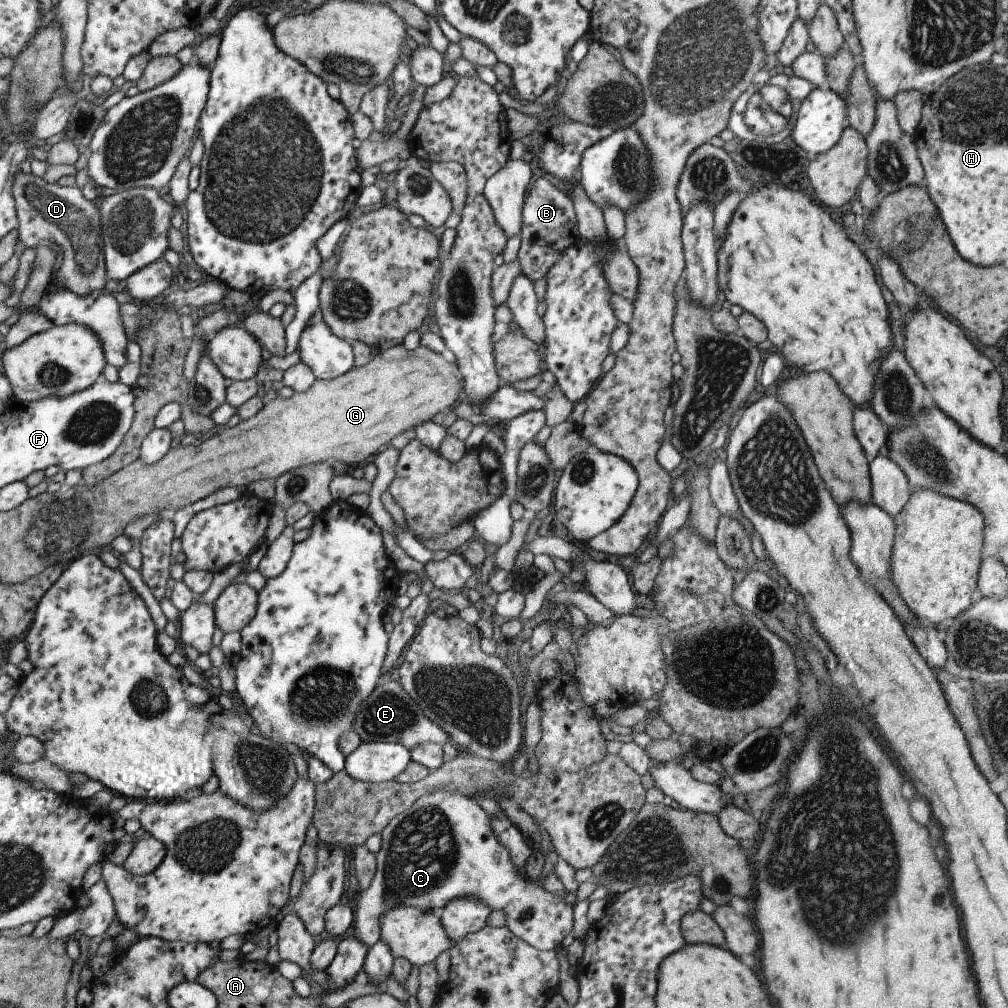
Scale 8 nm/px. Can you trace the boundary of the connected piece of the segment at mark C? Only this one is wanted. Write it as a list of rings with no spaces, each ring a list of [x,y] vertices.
[[[431,790],[417,797],[409,808],[394,815],[380,834],[381,846],[375,853],[374,876],[370,886],[356,898],[354,921],[349,930],[349,934],[363,942],[367,950],[378,941],[379,916],[389,912],[393,903],[439,913],[447,900],[459,898],[459,894],[483,902],[491,912],[503,912],[507,930],[537,950],[560,948],[561,940],[571,932],[573,908],[563,902],[564,894],[549,894],[519,872],[505,846],[495,840],[487,814],[474,799],[457,794],[455,790]]]

